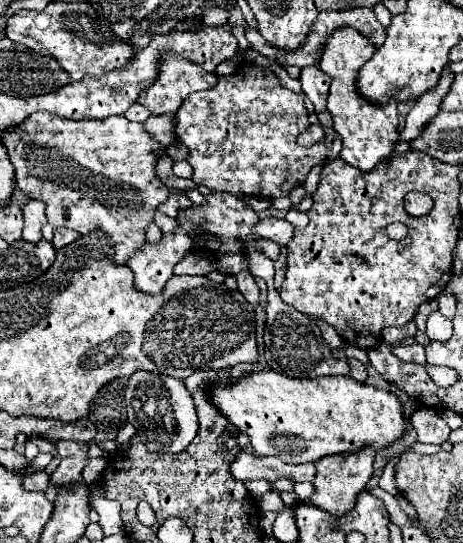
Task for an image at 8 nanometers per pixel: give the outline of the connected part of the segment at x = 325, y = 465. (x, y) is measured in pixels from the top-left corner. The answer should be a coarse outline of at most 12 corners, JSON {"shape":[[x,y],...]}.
{"shape":[[375,450],[315,462],[317,492],[305,502],[351,510],[373,476]]}

